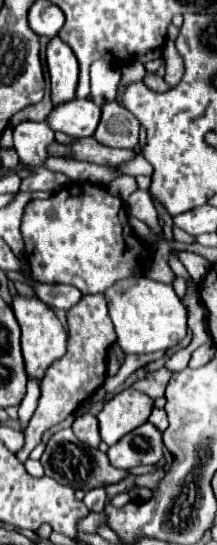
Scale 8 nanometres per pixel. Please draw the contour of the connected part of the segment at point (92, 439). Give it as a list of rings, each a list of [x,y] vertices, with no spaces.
[[[84,414],[84,416],[76,418],[74,424],[72,424],[72,430],[74,430],[76,438],[78,438],[80,442],[84,442],[86,446],[96,448],[96,446],[100,444],[100,436],[98,436],[98,420],[96,420],[96,416]]]

